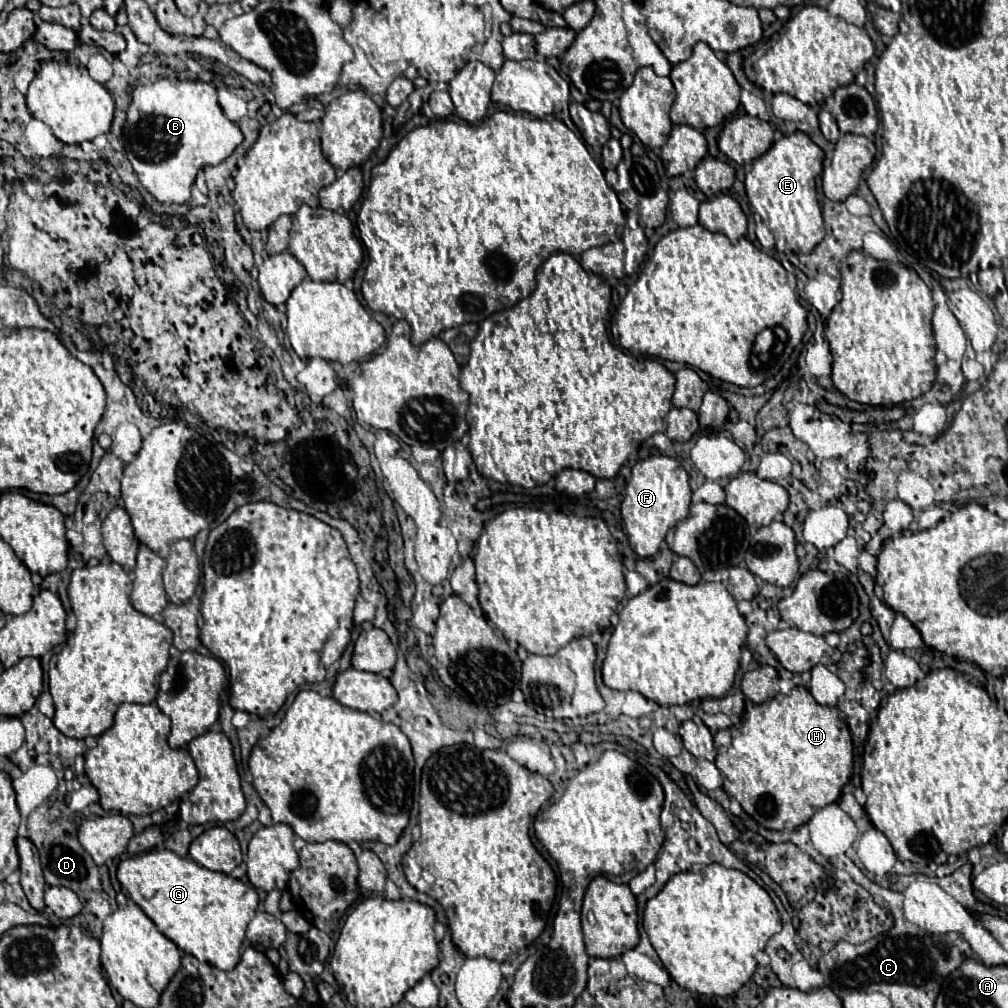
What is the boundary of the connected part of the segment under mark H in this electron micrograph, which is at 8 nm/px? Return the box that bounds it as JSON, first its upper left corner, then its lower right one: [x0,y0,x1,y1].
[714,686,853,830]

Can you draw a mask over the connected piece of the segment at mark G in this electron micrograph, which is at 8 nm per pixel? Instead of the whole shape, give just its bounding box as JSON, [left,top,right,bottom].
[117,850,259,970]

